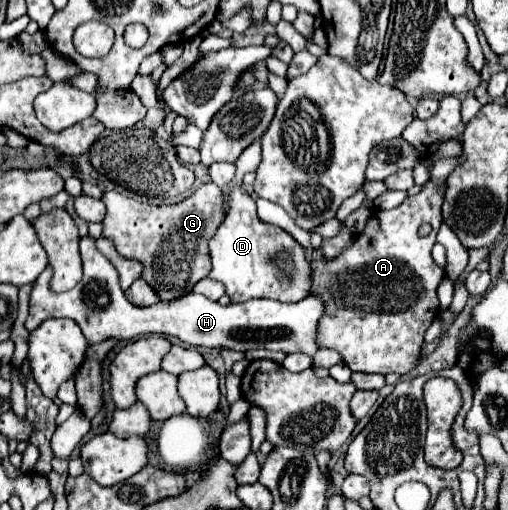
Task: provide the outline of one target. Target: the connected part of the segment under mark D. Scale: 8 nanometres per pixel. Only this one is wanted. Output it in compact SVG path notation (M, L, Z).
M235 187L229 195L229 201L233 209L229 211L229 217L217 227L217 233L209 241L209 253L213 261L213 269L209 277L213 281L221 281L227 289L227 295L231 297L231 303L243 303L255 297L263 299L277 299L283 303L297 303L311 293L311 267L309 259L305 257L305 249L281 227L269 225L259 221L257 211L255 211L255 201L247 195L243 187Z

